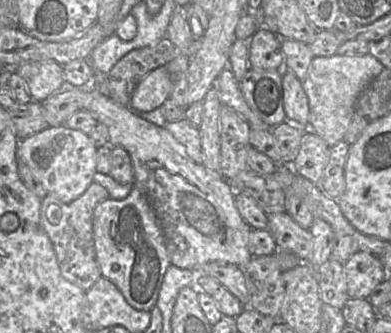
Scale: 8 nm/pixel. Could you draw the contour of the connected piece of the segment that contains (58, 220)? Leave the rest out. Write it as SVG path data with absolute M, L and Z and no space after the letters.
M91 183L85 192L70 203L46 195L41 200L40 224L52 242L62 276L87 292L100 278L93 236L93 212L95 207L109 198L108 191L97 183Z

